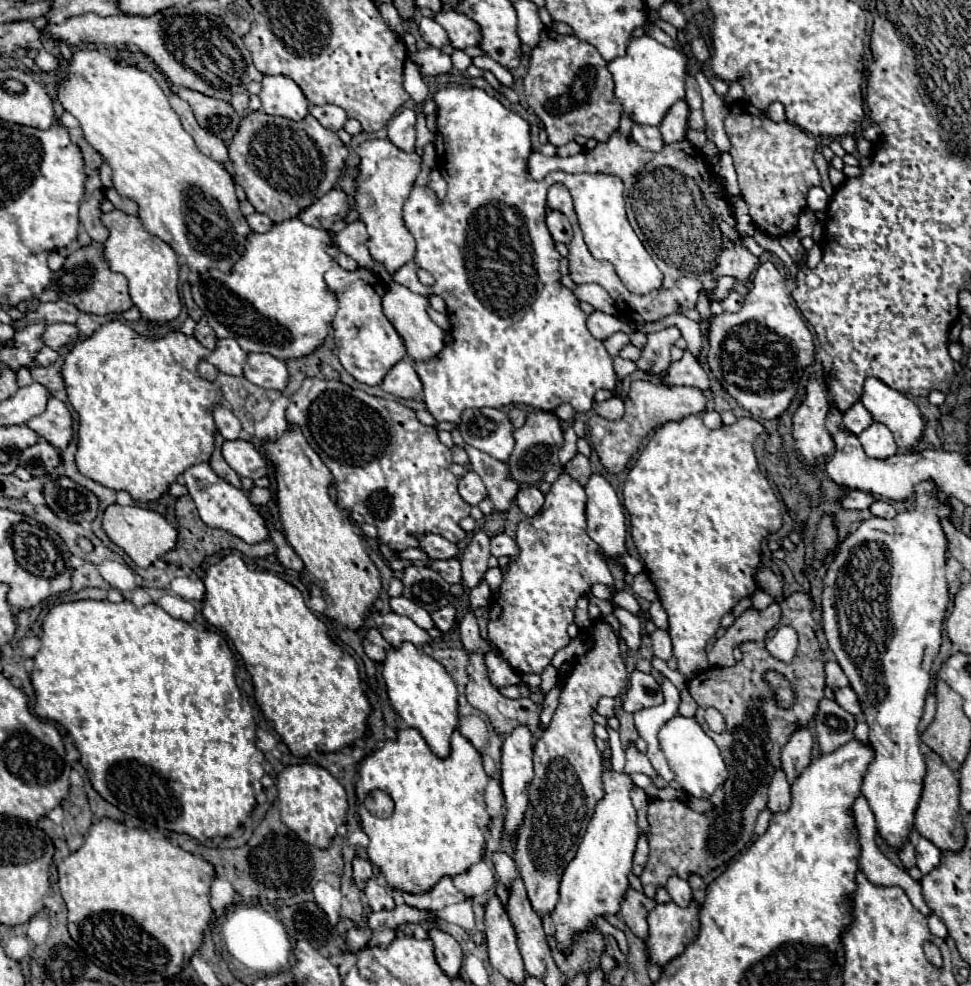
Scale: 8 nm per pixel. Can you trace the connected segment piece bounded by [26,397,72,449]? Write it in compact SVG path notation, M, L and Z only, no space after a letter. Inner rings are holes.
M50 397L46 411L30 419L26 425L56 449L66 449L72 439L72 415L68 407L56 397Z

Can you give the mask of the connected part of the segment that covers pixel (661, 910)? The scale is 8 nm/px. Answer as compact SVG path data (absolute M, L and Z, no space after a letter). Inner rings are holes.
M692 899L688 907L676 907L674 901L658 903L648 913L648 951L654 963L660 967L674 959L690 945L698 935L698 901Z

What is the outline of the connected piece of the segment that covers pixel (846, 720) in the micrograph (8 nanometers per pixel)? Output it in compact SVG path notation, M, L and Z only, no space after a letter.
M822 699L816 715L816 733L822 753L832 753L854 739L856 717L846 713L836 701Z

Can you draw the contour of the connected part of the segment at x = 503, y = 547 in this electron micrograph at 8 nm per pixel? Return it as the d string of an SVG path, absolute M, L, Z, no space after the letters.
M498 533L492 537L492 543L490 543L490 551L494 557L502 557L502 555L508 555L508 557L514 557L518 553L518 545L512 537L508 537L506 533Z

